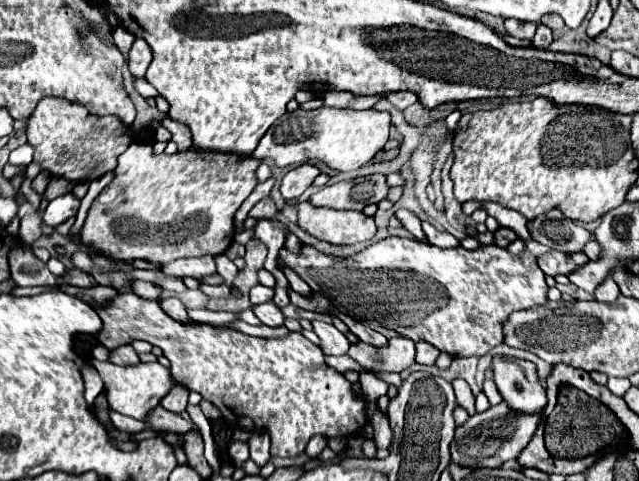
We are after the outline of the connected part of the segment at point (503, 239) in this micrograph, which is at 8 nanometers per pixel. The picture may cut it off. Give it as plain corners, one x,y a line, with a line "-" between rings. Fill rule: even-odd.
500,227
494,233
494,245
498,245
498,247
508,247
516,239
518,239
518,235
512,229
506,229
506,227

